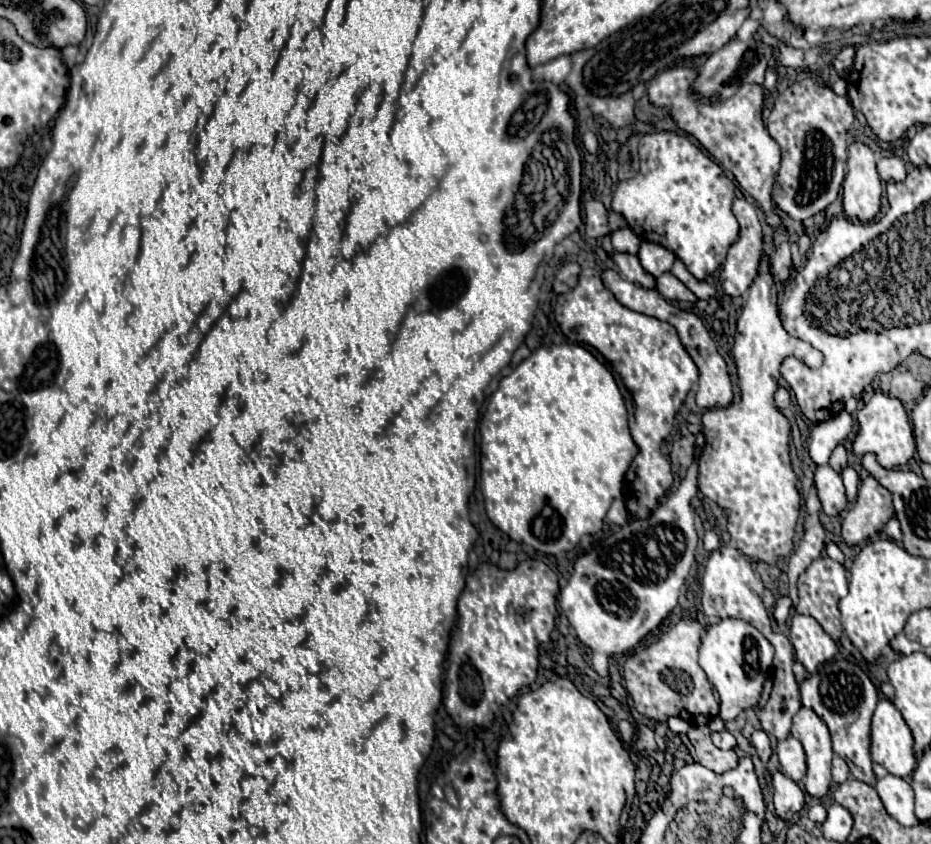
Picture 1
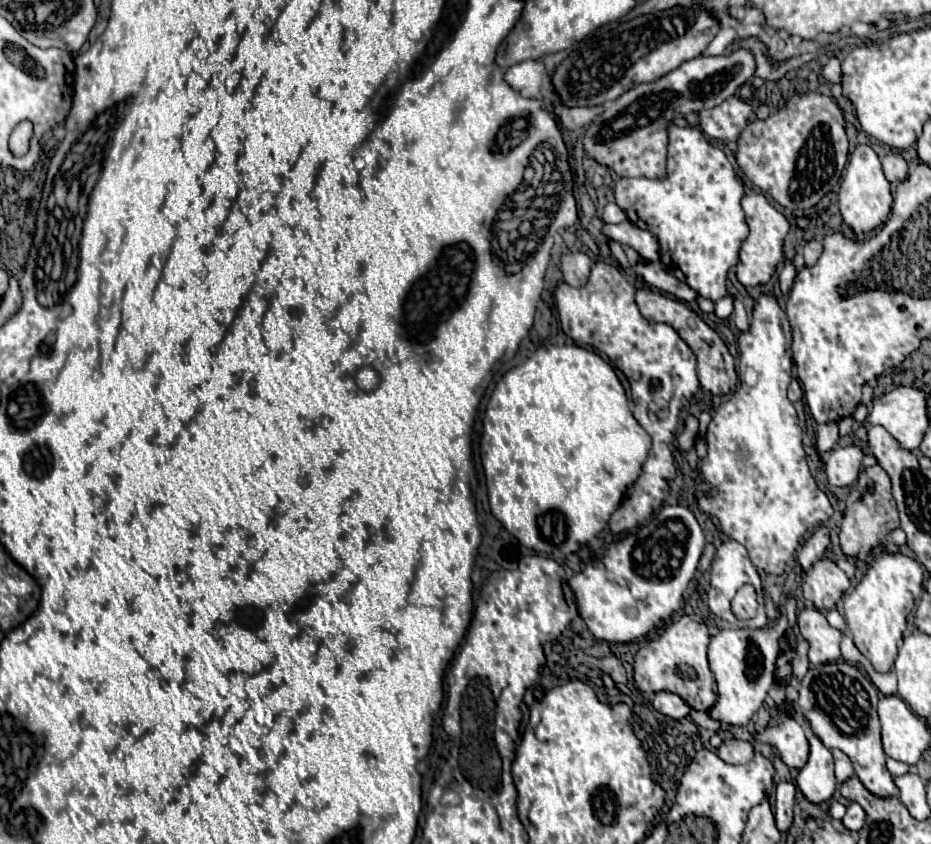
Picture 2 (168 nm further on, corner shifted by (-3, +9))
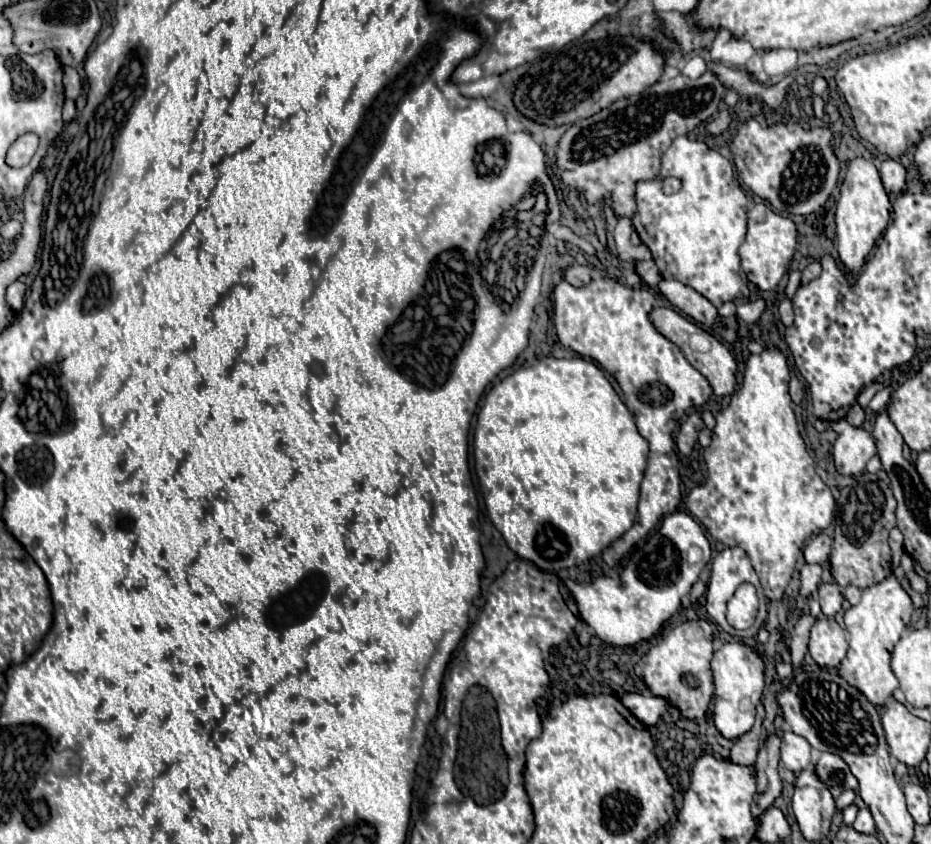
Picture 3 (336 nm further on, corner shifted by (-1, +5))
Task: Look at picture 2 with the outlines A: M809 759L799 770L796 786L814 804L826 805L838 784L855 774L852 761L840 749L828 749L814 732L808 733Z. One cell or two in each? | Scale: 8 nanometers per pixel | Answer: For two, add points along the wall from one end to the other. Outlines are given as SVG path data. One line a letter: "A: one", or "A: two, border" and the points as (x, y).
A: two, border (831, 750), (834, 776), (837, 784)

